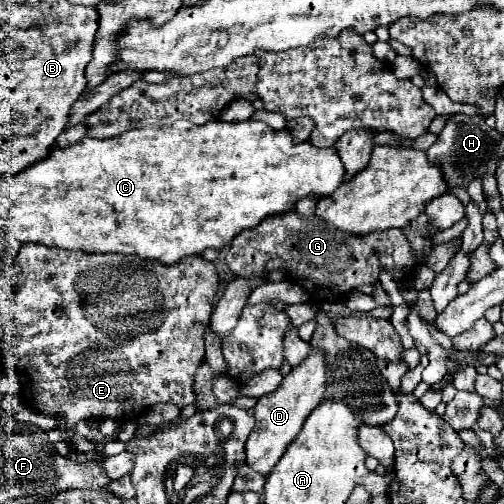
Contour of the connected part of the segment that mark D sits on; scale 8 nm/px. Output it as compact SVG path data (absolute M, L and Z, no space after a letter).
M311 348L309 356L297 364L281 382L281 386L267 394L261 396L257 406L255 406L255 430L251 432L249 440L247 440L247 466L253 468L255 472L261 474L269 474L273 470L273 466L281 460L281 456L285 454L287 446L293 442L293 438L299 434L305 418L319 406L319 402L323 400L323 392L325 392L325 352L319 348Z

